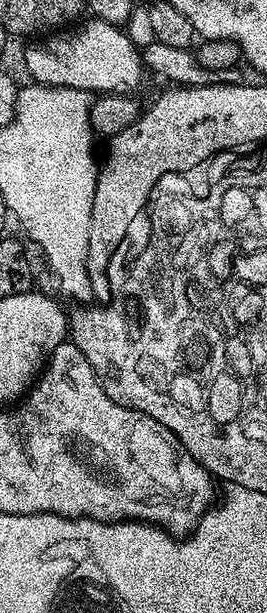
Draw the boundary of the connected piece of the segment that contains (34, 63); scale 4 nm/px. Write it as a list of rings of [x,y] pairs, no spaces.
[[[95,16],[89,19],[89,22],[81,21],[71,28],[29,41],[32,43],[24,50],[24,66],[33,83],[100,94],[127,94],[132,88],[128,86],[139,84],[141,51],[132,45],[127,33],[117,23],[104,22]]]

